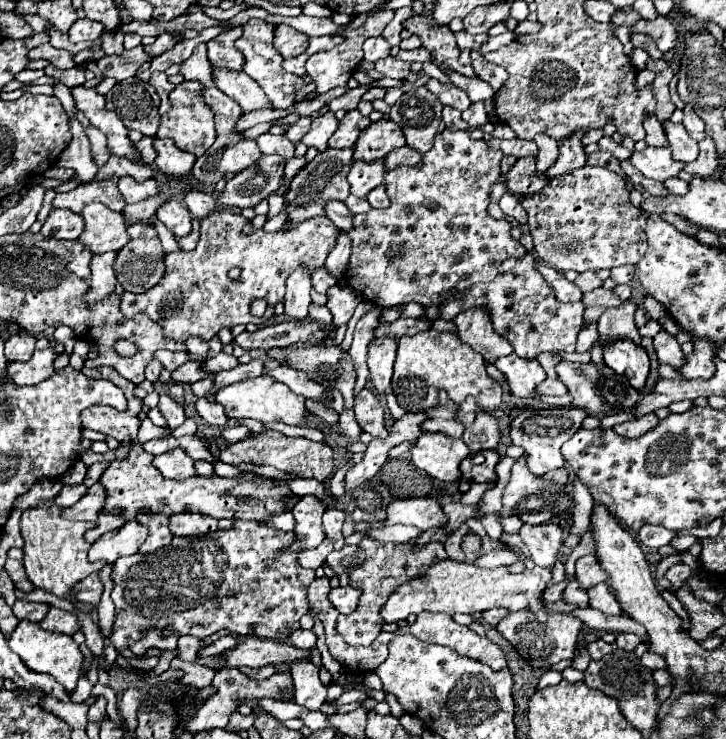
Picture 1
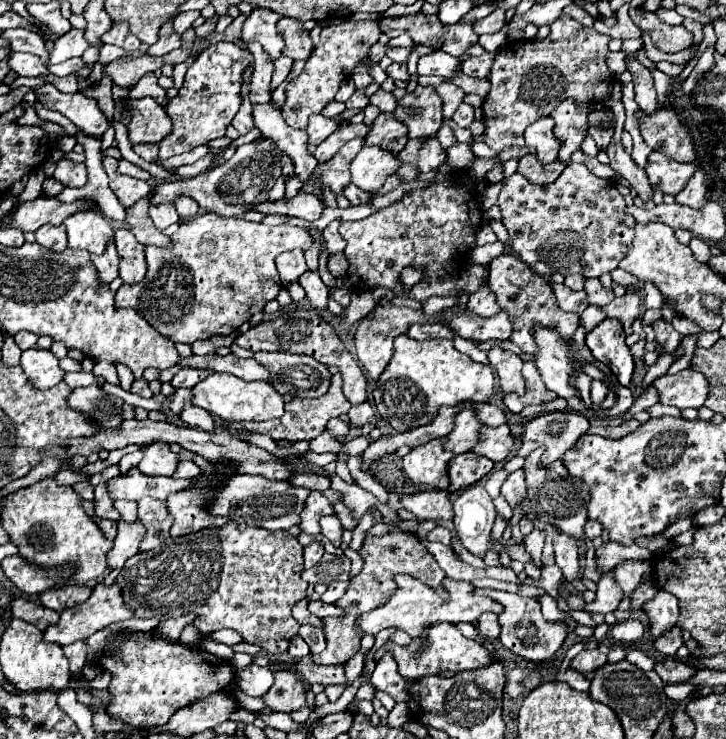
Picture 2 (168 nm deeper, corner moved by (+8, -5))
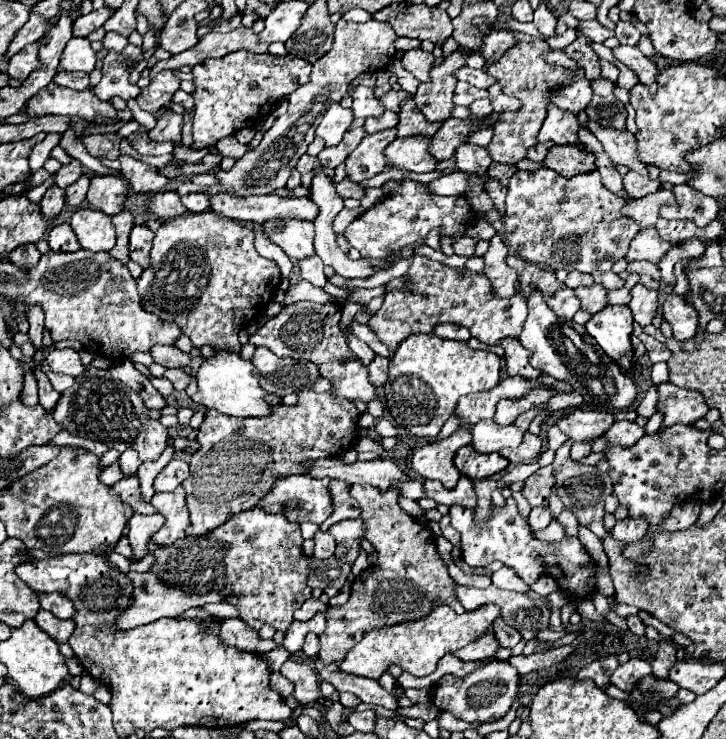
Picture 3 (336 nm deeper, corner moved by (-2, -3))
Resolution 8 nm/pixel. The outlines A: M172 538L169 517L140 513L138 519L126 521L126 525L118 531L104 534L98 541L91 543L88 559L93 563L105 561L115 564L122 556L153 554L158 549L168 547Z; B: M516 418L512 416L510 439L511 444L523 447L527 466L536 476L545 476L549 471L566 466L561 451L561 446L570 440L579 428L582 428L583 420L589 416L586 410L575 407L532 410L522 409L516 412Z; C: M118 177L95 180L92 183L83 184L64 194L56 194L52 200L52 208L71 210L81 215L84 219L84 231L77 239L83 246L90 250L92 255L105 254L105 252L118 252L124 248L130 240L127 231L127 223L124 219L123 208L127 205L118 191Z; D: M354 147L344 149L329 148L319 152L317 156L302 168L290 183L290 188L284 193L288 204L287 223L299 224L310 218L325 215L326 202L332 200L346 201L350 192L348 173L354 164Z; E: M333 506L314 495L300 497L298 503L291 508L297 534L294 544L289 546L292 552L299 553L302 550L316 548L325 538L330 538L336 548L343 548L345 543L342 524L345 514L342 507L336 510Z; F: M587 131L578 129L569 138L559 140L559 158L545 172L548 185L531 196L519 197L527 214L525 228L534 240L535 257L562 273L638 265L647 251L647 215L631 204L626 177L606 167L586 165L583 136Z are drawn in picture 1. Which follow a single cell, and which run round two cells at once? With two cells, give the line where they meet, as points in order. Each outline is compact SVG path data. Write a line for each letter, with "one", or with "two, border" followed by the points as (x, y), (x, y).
A: two, border (137, 519), (146, 526), (147, 531), (145, 539), (138, 548), (139, 552)
B: one
C: two, border (80, 212), (88, 203), (95, 201), (101, 202), (113, 211), (120, 213)
D: one
E: two, border (328, 505), (321, 518), (322, 529), (327, 537)
F: two, border (585, 165), (567, 172), (549, 179)

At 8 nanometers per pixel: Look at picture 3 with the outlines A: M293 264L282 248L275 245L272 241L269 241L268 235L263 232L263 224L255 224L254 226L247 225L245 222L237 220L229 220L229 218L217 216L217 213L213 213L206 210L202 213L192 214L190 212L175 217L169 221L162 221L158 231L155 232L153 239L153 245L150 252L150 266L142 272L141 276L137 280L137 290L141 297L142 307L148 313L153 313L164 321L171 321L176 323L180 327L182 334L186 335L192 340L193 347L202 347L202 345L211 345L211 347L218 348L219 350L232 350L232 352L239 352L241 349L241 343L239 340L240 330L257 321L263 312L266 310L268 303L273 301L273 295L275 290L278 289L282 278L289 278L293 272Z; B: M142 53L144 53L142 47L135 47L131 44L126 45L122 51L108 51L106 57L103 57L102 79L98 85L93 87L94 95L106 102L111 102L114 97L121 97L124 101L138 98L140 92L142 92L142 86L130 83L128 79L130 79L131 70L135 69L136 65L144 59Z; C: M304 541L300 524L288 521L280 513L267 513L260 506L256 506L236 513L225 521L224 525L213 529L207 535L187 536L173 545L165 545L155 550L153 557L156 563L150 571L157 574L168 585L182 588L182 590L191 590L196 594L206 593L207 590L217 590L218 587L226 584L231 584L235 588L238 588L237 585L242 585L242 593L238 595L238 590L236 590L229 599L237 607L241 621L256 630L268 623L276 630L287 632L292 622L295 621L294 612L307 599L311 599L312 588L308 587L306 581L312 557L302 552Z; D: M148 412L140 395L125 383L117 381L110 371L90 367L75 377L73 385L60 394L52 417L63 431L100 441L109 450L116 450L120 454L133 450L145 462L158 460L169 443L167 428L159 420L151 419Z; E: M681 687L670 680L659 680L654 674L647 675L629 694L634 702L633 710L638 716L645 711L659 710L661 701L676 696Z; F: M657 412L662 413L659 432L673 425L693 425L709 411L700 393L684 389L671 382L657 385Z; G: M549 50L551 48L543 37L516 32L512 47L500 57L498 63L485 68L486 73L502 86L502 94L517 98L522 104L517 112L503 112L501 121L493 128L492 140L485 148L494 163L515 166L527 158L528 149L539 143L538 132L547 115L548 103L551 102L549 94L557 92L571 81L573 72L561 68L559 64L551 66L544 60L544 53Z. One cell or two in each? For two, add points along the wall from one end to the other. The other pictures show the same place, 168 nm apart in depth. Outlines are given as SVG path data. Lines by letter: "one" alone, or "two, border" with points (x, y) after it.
A: two, border (253, 226), (254, 248), (259, 254), (269, 258), (277, 266), (282, 277)
B: one
C: one
D: one
E: one
F: one
G: one

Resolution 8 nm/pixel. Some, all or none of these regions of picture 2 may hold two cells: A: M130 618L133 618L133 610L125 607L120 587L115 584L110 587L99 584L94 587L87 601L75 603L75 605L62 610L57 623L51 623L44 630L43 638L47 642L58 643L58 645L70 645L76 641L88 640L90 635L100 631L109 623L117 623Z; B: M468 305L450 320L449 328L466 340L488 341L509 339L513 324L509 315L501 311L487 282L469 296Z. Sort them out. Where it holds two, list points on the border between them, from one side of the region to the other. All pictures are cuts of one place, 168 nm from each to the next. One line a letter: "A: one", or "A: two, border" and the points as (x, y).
A: one
B: two, border (464, 308), (483, 318), (492, 316), (500, 311)

